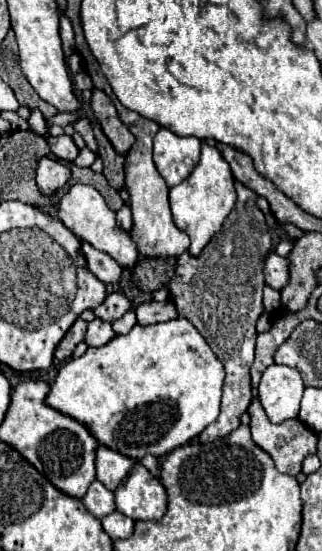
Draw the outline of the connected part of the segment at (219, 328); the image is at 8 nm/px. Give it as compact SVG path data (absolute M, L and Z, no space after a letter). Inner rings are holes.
M236 182L238 200L224 220L222 230L208 242L204 252L194 258L184 252L178 258L176 274L170 282L170 300L178 310L178 318L190 320L198 332L208 340L208 346L226 370L222 410L216 422L206 426L198 442L206 444L220 440L240 426L240 416L248 410L252 400L250 390L250 366L254 360L256 322L264 312L262 288L264 288L264 260L270 252L270 234L262 210L256 206L258 194ZM178 292L178 294L172 294Z

